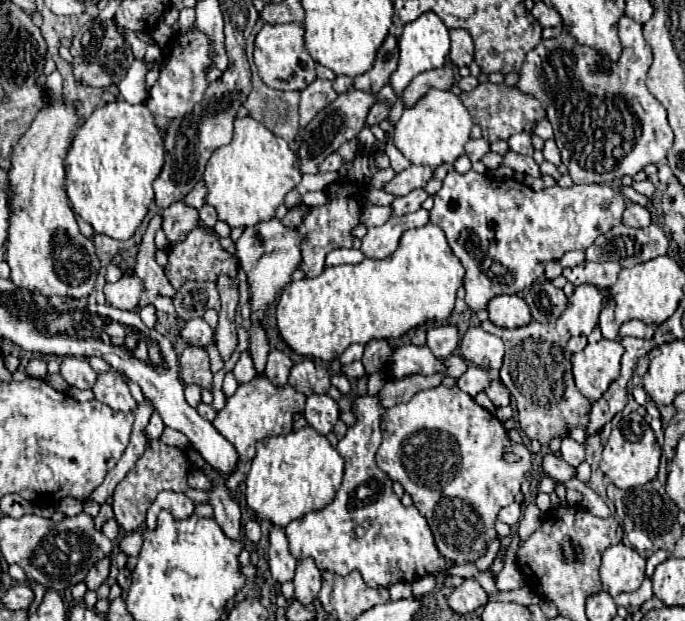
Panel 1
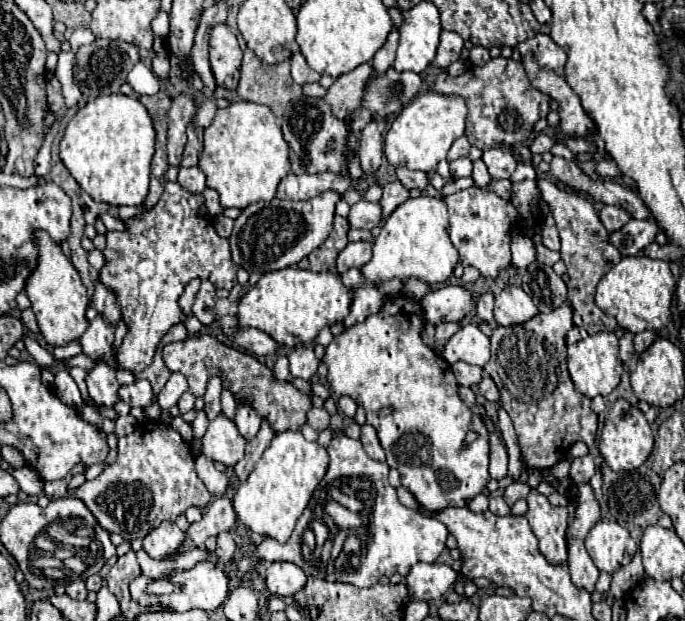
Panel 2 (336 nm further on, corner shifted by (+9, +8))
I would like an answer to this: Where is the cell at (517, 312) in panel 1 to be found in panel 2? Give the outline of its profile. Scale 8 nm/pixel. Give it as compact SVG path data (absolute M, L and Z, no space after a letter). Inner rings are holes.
M507 286L497 298L495 298L495 320L501 326L513 326L523 324L531 320L537 314L537 308L533 300L523 292L519 286Z

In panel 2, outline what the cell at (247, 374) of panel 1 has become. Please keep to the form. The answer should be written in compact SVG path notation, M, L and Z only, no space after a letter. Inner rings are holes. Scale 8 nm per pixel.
M223 388L221 392L221 406L223 406L223 414L233 418L235 416L235 408L237 408L237 402L235 402L235 396L229 388Z

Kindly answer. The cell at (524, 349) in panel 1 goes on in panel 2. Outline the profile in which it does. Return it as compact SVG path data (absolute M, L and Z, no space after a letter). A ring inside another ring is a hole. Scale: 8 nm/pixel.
M563 304L551 314L533 316L525 324L497 326L491 334L493 356L483 370L495 380L501 392L501 408L507 410L515 424L527 468L551 468L567 456L567 450L575 442L583 440L587 446L593 446L595 442L597 414L589 408L591 400L573 390L567 372L565 334L571 328L573 308ZM557 388L559 394L553 394Z

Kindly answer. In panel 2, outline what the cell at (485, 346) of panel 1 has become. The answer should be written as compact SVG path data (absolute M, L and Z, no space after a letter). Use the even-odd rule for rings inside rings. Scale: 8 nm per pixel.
M467 324L467 326L459 328L451 336L451 340L447 342L445 352L443 352L443 358L449 364L463 360L467 364L485 366L489 362L489 356L491 356L489 338L475 324Z

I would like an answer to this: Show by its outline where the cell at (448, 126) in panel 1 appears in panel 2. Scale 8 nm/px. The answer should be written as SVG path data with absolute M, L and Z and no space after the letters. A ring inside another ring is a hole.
M421 92L417 94L401 112L399 116L393 118L391 128L385 134L385 156L389 160L389 164L397 166L405 166L409 170L435 170L439 160L447 158L447 152L453 144L453 140L457 140L463 132L465 132L465 116L467 116L467 108L465 108L465 100L461 96L443 96L437 92Z

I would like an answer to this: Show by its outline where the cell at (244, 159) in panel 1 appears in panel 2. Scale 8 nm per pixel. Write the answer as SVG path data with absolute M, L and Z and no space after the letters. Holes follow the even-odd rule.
M233 102L227 108L219 110L211 122L211 126L205 130L205 148L199 156L199 168L207 176L207 186L217 190L221 198L223 208L239 208L259 202L259 200L273 200L277 186L281 178L289 174L289 158L287 158L289 146L283 140L281 128L275 122L273 112L267 106L255 104L255 102Z

